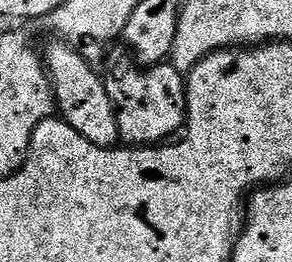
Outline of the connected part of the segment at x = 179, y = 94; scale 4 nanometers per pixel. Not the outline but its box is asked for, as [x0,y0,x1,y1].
[103,49,187,148]

